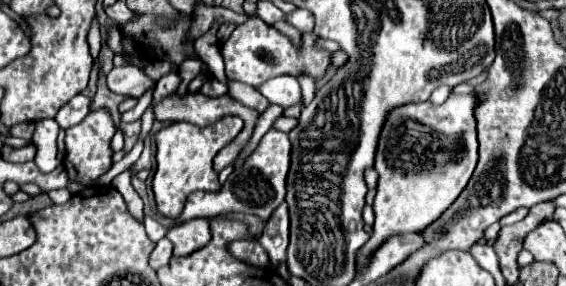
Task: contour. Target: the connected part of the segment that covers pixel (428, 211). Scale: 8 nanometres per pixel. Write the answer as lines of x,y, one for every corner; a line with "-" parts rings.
450,95
446,103
434,107
432,103
416,103
410,107
398,107
384,123
384,131
380,133
380,147
376,151
374,169
378,171
378,191
374,199
374,227
370,239
356,253
356,269
368,267
372,253
394,235
404,233
422,233
428,225
432,225
462,193
468,185
472,171
478,161
478,141
476,141
476,121
472,121
472,105
476,99
472,95

